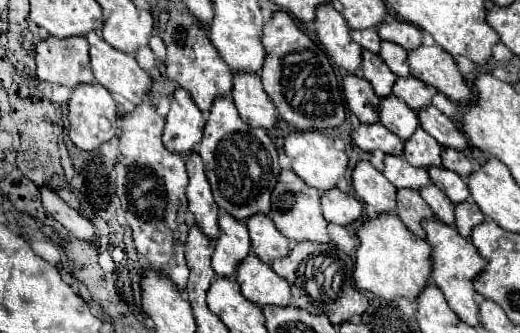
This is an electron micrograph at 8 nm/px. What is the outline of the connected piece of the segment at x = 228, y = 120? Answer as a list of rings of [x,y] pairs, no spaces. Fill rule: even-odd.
[[[229,97],[215,99],[205,125],[203,141],[197,145],[197,153],[203,159],[205,175],[211,183],[215,203],[231,217],[243,221],[255,213],[269,215],[271,193],[281,173],[279,151],[263,129],[249,127],[241,121],[233,101]]]

